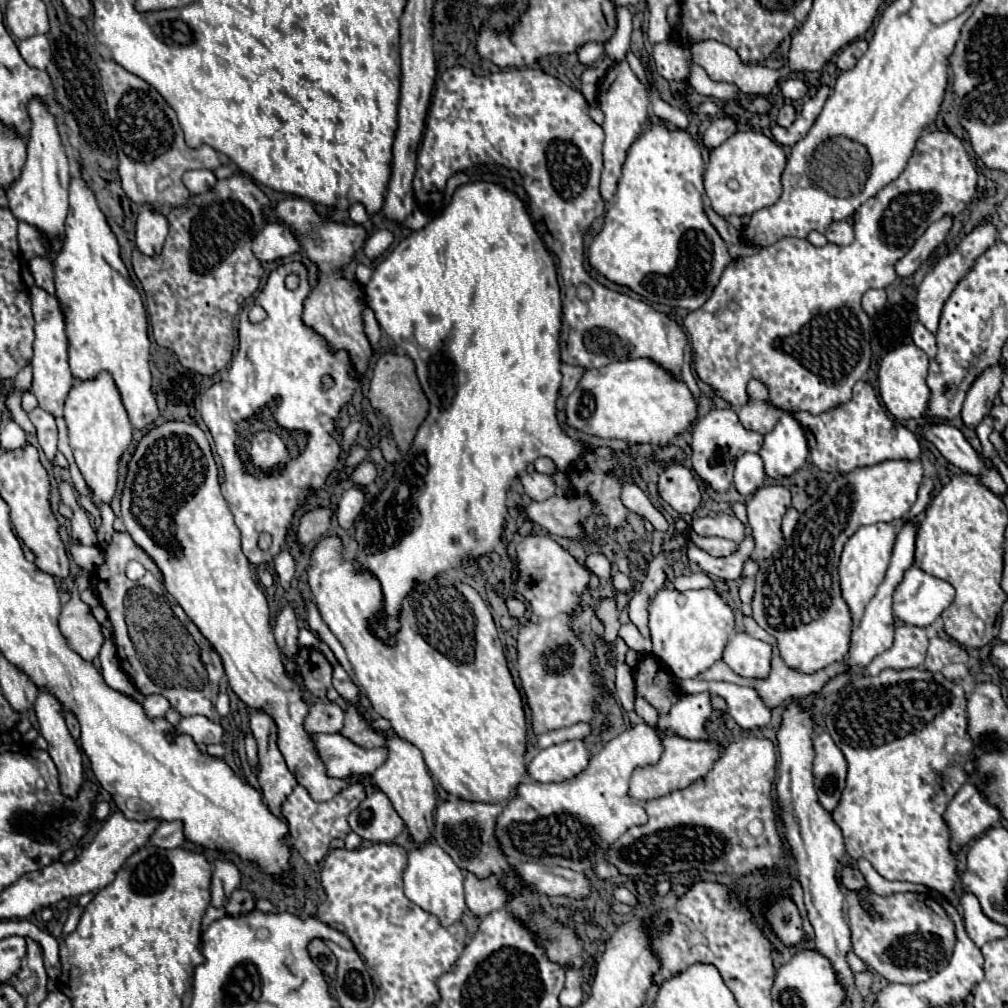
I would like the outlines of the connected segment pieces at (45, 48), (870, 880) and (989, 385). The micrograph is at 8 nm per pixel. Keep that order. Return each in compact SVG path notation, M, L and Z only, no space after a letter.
M35 35L19 41L19 53L27 65L35 69L45 69L52 61L52 47L45 35Z
M859 859L857 861L857 869L863 873L863 877L865 877L865 881L867 881L867 885L871 887L871 891L873 893L877 893L877 895L893 895L893 893L897 893L897 891L910 891L914 893L928 893L929 889L921 884L913 884L913 883L901 883L901 881L887 881L887 879L883 879L873 867L871 867L871 863L867 861L867 859Z
M993 365L975 379L963 403L965 411L961 411L961 421L965 427L975 429L981 423L981 419L989 413L989 409L993 407L993 399L1001 389L1001 377L1001 367Z

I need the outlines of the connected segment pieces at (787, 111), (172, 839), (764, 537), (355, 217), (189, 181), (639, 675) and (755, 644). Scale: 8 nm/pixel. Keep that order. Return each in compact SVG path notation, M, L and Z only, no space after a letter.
M783 105L779 109L779 115L777 115L777 125L789 127L793 121L795 121L795 109L793 109L793 105Z
M163 821L151 837L151 845L161 849L175 849L175 847L181 847L185 841L187 839L183 835L181 821Z
M765 485L755 491L751 501L747 503L747 521L751 527L751 537L755 541L755 549L751 559L763 561L767 559L781 543L781 519L791 505L791 493L783 485Z
M356 203L349 208L349 216L357 224L363 224L369 218L365 207L361 203Z
M195 169L195 171L183 173L183 185L191 193L205 193L215 185L215 181L217 177L213 175L213 171L207 171L207 169Z
M653 653L639 655L639 663L633 669L633 683L637 695L659 713L669 713L671 705L681 697L671 671Z
M735 633L723 651L723 661L741 677L763 679L771 671L771 645L747 633Z

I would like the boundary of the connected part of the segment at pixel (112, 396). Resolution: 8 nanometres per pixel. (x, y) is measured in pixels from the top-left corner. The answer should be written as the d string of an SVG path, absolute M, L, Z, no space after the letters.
M99 373L93 379L73 379L63 411L69 445L77 467L93 491L93 503L111 503L117 489L119 457L133 443L133 427L113 377L109 373Z

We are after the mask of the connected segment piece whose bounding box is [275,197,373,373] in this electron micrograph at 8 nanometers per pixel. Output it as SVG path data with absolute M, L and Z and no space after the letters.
M285 197L277 203L275 213L279 219L289 223L295 231L295 235L301 239L303 249L311 261L319 265L321 281L313 289L313 293L305 301L305 313L303 321L313 327L319 335L323 335L333 349L347 349L351 353L351 363L355 365L357 373L363 373L369 365L371 345L363 333L361 313L365 309L365 303L361 301L361 289L359 285L351 285L347 279L343 279L341 269L349 263L355 249L363 247L363 241L367 237L367 231L363 225L339 225L333 221L323 221L323 217L311 207L307 199L301 197Z

